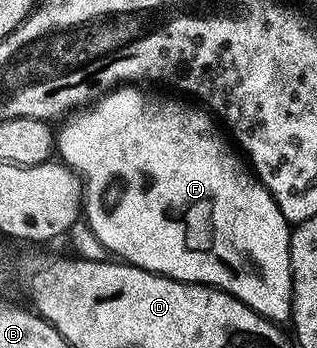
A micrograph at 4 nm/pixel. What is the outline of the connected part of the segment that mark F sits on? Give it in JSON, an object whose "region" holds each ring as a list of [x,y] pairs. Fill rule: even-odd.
{"region":[[[118,87],[112,89],[110,93],[100,97],[92,105],[82,107],[72,115],[66,116],[63,121],[65,126],[56,130],[55,149],[59,157],[61,153],[60,160],[68,165],[83,182],[84,220],[91,227],[91,231],[95,231],[99,243],[103,243],[103,247],[110,254],[116,255],[124,262],[138,265],[152,273],[161,273],[176,281],[222,289],[225,293],[230,293],[232,297],[242,301],[247,307],[254,309],[259,315],[263,315],[267,320],[278,323],[288,322],[293,315],[293,272],[289,258],[291,225],[279,211],[277,200],[265,188],[265,184],[257,180],[250,166],[239,156],[230,138],[219,128],[212,112],[206,111],[200,104],[178,99],[176,96],[173,96],[174,98],[152,97],[151,94],[144,93],[141,89],[144,88]]]}

